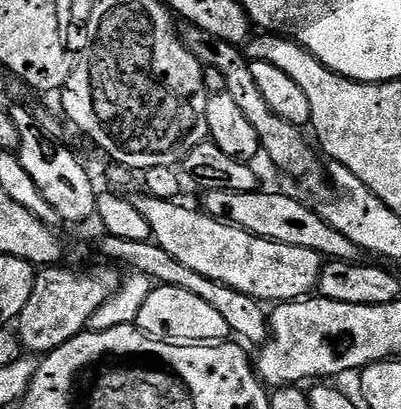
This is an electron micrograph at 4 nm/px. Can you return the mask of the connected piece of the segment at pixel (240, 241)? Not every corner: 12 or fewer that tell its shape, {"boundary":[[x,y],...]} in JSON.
{"boundary":[[132,197],[175,262],[276,306],[323,257],[177,200]]}

